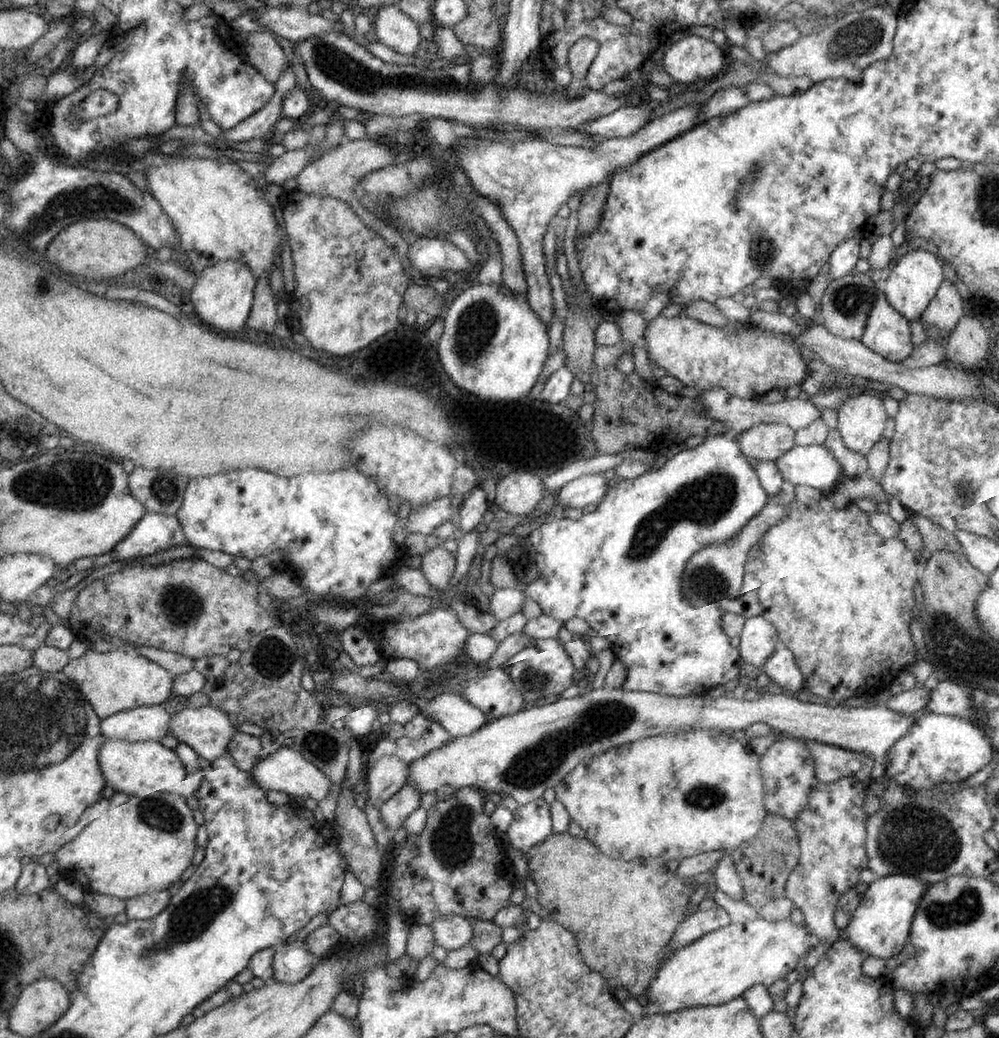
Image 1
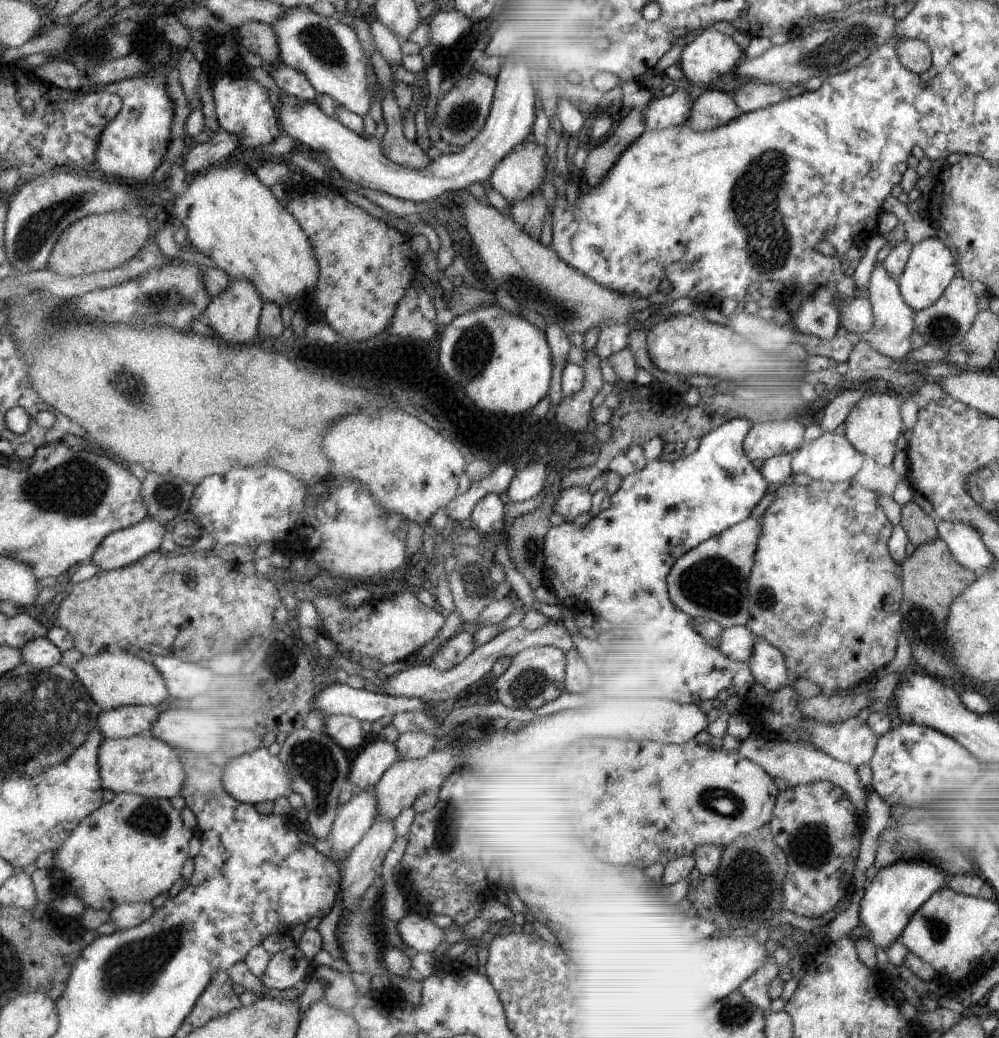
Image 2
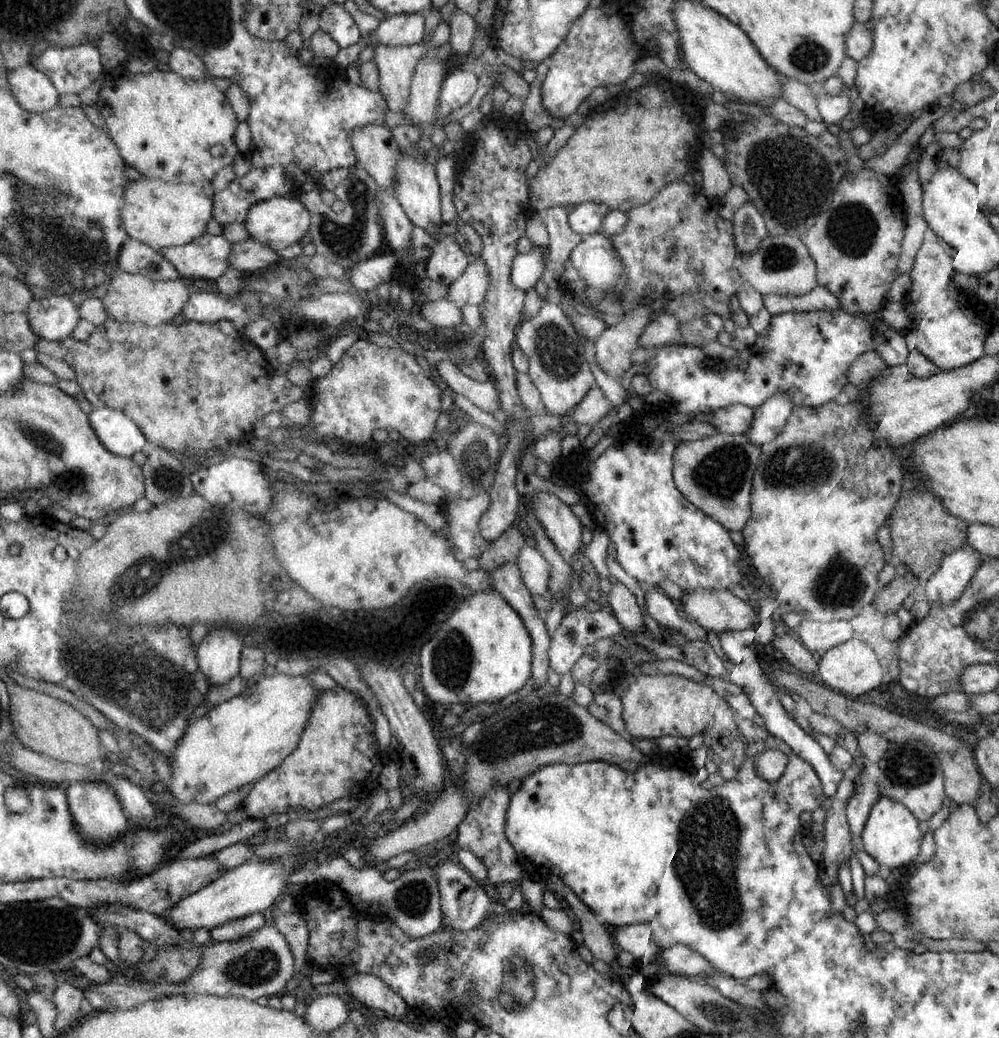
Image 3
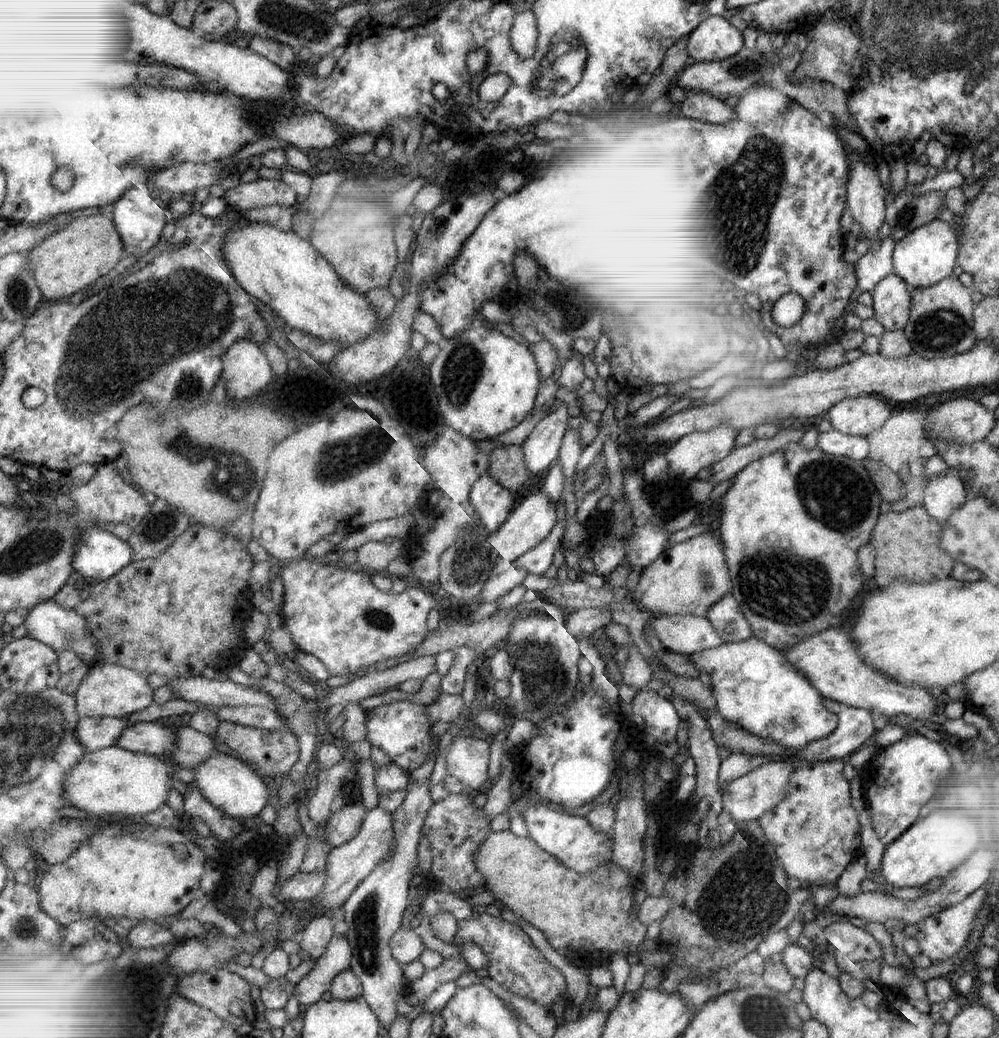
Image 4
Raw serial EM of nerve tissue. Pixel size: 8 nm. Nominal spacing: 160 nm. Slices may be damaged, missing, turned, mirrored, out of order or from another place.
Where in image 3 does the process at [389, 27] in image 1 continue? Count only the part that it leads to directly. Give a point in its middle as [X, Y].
[325, 1013]

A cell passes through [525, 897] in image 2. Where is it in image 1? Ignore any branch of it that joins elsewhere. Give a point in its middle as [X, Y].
[625, 914]

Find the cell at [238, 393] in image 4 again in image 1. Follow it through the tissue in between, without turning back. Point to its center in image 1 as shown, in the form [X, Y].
[224, 296]

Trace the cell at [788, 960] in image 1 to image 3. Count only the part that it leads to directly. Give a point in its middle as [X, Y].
[720, 52]

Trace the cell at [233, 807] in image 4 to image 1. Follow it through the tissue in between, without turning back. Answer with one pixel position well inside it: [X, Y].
[287, 771]

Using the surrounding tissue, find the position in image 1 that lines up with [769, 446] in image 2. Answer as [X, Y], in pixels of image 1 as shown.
[759, 449]

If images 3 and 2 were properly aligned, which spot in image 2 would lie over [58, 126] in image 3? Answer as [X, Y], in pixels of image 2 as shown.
[10, 843]

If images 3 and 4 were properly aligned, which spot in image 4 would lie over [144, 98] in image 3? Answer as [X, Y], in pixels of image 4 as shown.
[99, 890]

